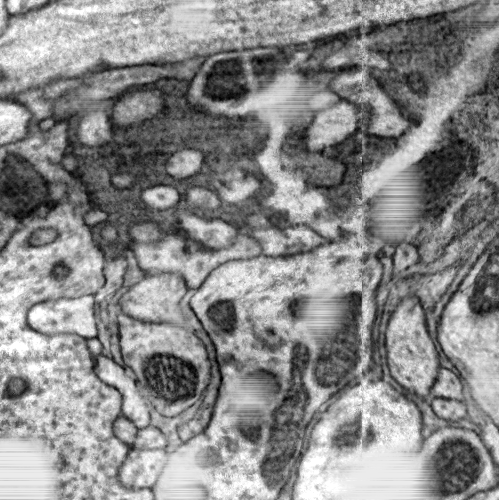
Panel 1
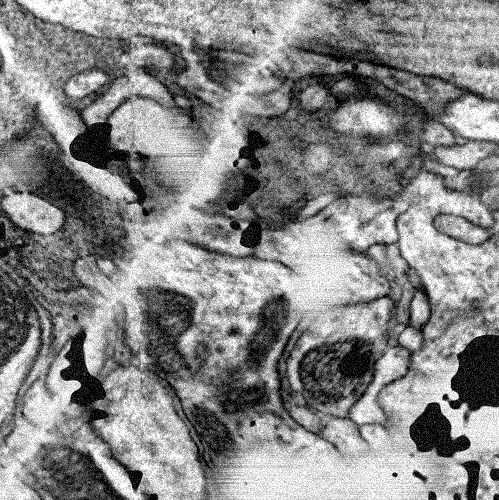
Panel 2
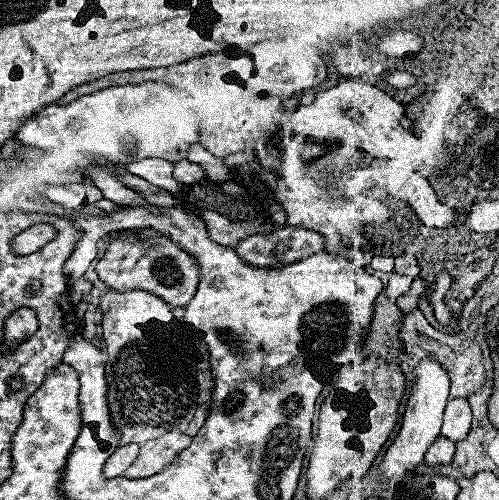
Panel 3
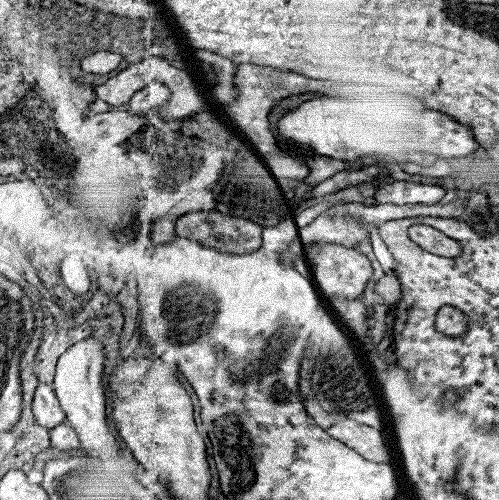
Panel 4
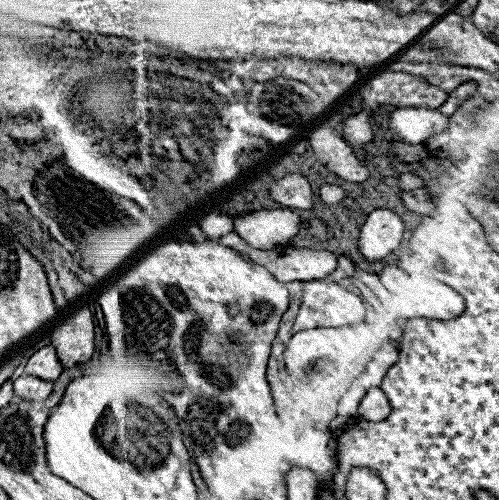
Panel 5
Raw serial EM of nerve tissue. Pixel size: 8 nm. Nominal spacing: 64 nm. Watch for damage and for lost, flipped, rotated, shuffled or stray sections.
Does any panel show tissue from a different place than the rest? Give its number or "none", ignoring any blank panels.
none

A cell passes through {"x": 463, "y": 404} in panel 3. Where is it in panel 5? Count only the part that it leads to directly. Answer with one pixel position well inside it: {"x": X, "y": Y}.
{"x": 45, "y": 366}

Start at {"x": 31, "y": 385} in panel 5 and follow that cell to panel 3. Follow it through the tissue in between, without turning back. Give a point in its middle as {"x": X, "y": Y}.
{"x": 441, "y": 452}

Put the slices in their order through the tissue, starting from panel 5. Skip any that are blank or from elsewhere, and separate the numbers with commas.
5, 1, 2, 4, 3

